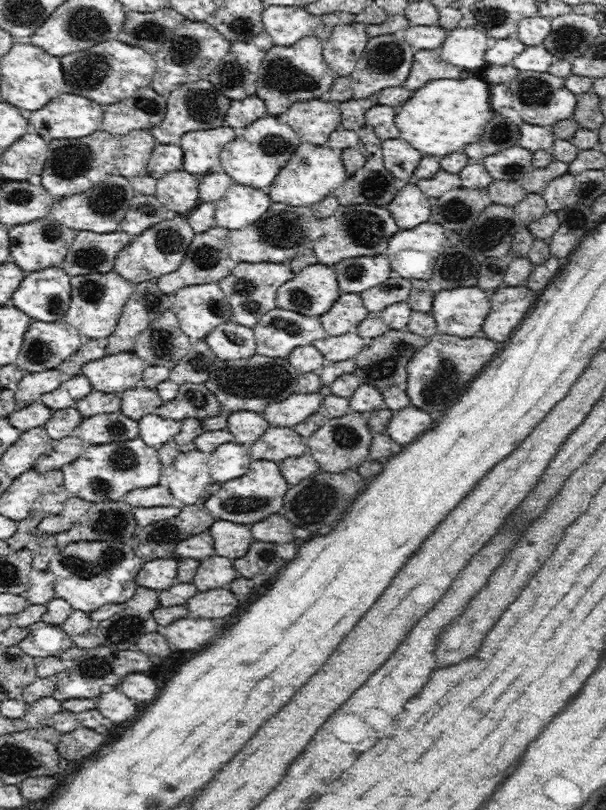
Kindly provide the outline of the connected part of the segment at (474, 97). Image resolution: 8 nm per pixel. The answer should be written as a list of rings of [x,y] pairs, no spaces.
[[[478,78],[466,80],[432,80],[420,90],[413,91],[396,114],[399,137],[409,142],[424,155],[435,156],[438,160],[451,152],[458,152],[470,142],[478,142],[484,126],[492,118],[488,84]]]

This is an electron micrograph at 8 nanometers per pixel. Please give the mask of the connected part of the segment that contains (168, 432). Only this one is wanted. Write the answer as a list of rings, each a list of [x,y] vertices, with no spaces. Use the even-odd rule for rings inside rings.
[[[157,413],[145,414],[139,420],[139,437],[158,450],[181,429],[181,421],[162,418]]]

